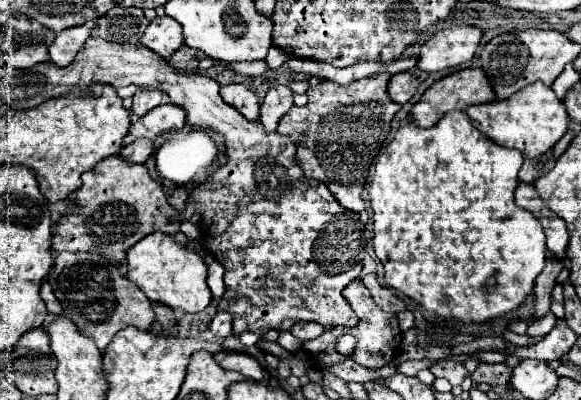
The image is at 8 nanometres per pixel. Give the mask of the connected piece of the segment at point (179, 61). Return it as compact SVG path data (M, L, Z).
M183 45L179 51L175 51L175 53L171 55L169 63L171 63L177 71L181 71L181 73L195 73L201 59L205 59L203 53L199 53L197 49L191 49L191 47L187 47L187 45Z

